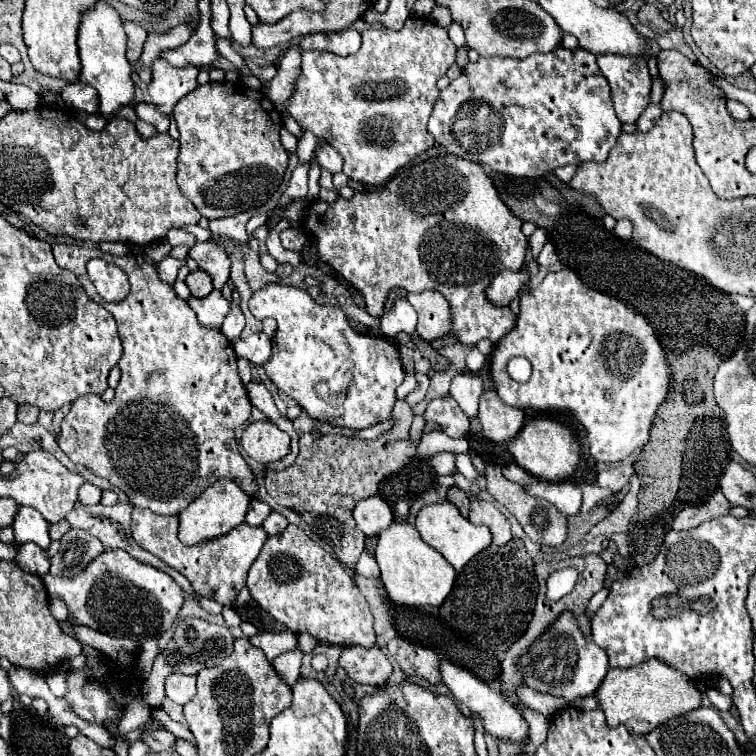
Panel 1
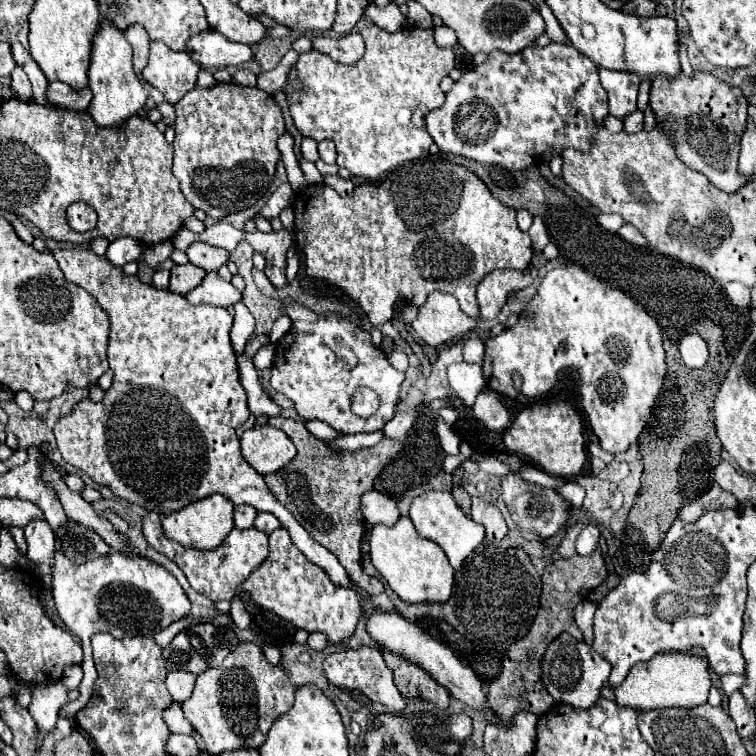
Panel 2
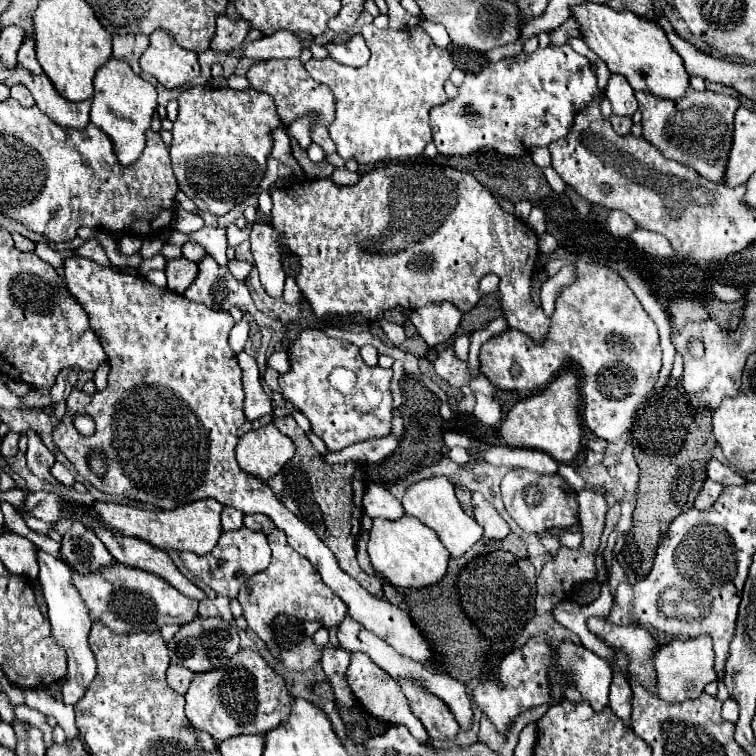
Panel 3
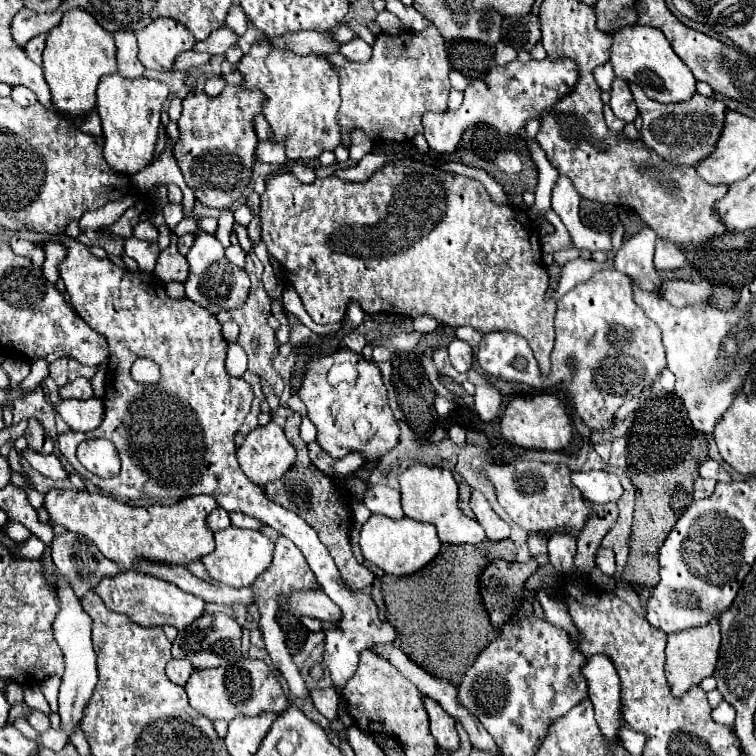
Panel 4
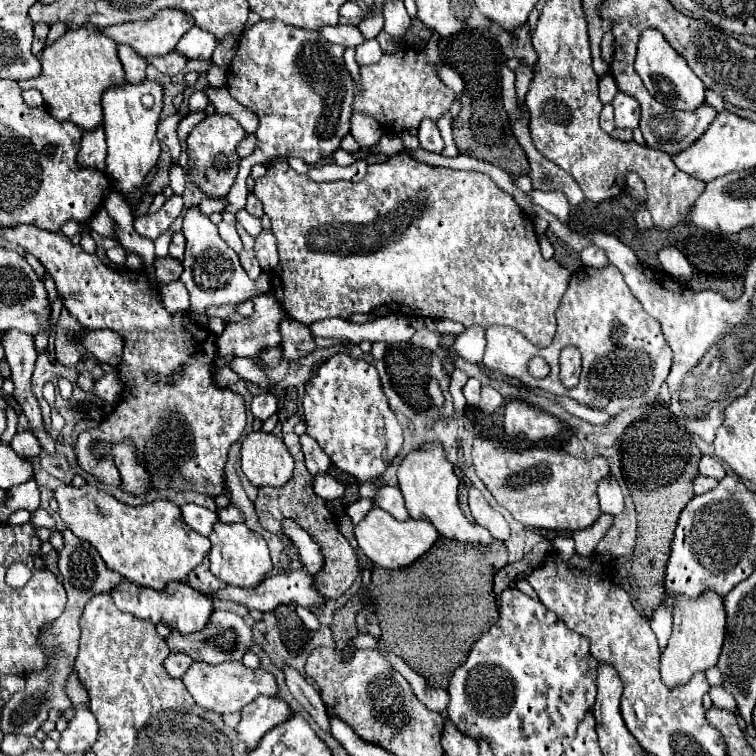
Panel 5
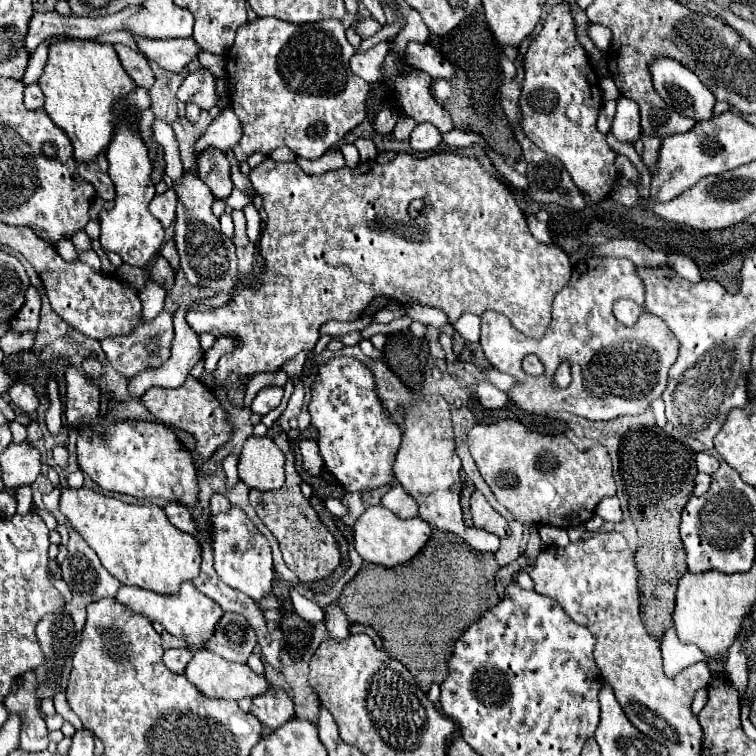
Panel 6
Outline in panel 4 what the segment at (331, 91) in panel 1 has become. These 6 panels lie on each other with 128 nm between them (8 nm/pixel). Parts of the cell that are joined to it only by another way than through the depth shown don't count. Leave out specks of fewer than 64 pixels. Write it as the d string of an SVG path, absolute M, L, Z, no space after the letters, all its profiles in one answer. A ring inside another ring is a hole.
M430 26L422 32L402 32L400 36L378 34L374 44L372 60L366 64L350 62L340 70L340 126L342 126L342 142L350 146L350 130L362 128L372 140L394 140L394 142L410 142L414 134L422 132L422 114L424 112L444 112L450 92L448 82L448 54L444 48L444 38L440 32ZM258 142L256 144L256 158L266 162L266 164L274 164L274 166L280 166L286 162L286 154L284 154L284 148L276 148L274 144L270 142Z

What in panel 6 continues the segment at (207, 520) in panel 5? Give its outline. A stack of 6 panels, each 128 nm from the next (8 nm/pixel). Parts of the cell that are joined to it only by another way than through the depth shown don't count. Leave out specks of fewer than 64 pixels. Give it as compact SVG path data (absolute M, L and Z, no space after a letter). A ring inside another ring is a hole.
M168 502L168 504L164 506L164 512L166 512L166 516L168 516L168 520L170 520L172 526L176 526L176 528L180 528L182 532L188 532L188 534L196 532L196 524L194 524L190 512L188 512L182 504Z

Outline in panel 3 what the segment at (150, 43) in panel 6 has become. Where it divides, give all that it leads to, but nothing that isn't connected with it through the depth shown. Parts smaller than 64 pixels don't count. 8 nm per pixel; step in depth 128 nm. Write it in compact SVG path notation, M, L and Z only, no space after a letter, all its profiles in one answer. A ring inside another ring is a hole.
M218 16L216 18L216 36L212 38L210 50L214 52L230 52L242 46L244 38L250 32L250 22L246 20L230 20L228 16Z

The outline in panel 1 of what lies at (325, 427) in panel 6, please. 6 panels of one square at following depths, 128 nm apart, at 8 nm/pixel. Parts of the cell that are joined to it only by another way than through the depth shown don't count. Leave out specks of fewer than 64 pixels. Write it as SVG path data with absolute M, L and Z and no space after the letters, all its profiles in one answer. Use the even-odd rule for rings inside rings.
M268 284L256 290L250 298L250 312L256 318L274 318L278 322L272 338L272 358L264 364L264 370L272 384L294 398L310 418L356 430L390 418L396 388L404 380L404 370L402 374L388 370L402 368L394 344L382 336L356 332L340 308L320 306L308 292L294 286Z

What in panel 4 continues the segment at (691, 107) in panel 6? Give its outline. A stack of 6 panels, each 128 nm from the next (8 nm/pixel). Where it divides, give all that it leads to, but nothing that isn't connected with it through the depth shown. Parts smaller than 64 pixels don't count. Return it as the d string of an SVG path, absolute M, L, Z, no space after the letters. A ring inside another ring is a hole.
M624 26L614 32L610 64L618 78L636 82L656 102L686 102L696 94L696 78L690 68L676 56L666 36L652 26Z

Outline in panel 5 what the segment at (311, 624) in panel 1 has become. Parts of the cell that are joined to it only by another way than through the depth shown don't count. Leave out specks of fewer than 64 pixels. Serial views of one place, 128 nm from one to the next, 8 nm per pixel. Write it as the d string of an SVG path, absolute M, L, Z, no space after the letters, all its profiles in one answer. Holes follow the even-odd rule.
M290 666L284 668L284 674L286 674L286 684L288 684L292 696L308 710L308 714L314 718L314 722L320 726L320 730L324 730L326 734L332 736L332 732L330 732L330 718L326 714L326 706L324 706L320 694L294 668L290 668Z

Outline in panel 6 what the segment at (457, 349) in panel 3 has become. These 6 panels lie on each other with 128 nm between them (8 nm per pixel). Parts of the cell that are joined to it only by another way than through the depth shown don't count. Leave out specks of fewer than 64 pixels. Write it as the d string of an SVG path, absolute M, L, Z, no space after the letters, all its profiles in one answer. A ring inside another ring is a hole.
M464 314L454 324L454 330L466 340L466 342L478 342L480 340L480 316L476 314Z

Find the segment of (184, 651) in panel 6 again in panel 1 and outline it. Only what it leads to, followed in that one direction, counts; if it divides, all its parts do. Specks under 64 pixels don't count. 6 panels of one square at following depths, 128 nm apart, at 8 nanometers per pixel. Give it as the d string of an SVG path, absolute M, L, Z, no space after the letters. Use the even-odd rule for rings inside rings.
M172 674L166 678L166 696L176 704L186 704L196 694L196 676Z

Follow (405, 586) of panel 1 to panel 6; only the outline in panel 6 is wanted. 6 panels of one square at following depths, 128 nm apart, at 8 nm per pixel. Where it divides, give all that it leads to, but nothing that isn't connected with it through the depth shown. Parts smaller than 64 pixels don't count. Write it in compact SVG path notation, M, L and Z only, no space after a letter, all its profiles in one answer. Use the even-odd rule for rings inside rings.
M370 506L362 512L362 516L354 522L352 526L354 530L354 548L356 552L366 560L366 562L374 562L374 564L382 564L382 566L398 566L408 562L412 556L416 556L420 552L420 548L426 544L426 540L430 538L430 524L416 518L408 518L408 520L400 520L394 512L390 512L384 506Z

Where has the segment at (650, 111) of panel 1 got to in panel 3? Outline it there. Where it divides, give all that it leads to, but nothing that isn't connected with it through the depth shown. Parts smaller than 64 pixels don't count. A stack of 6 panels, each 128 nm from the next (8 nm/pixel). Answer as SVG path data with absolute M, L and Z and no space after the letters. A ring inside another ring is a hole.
M610 116L610 124L618 134L628 134L632 128L632 118L630 116Z

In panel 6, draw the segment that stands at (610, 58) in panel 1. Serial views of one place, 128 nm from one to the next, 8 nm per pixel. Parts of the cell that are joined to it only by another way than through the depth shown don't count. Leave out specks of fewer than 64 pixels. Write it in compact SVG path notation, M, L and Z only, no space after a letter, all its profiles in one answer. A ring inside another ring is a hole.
M624 96L618 98L616 118L612 122L612 134L618 140L630 142L630 144L634 144L636 138L640 138L640 112L634 100L624 98Z

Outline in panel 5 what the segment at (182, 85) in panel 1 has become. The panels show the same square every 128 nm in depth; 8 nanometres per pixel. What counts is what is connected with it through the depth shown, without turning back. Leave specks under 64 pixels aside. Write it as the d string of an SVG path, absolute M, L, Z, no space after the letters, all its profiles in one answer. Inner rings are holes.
M164 8L154 18L142 22L114 24L112 28L98 28L114 42L132 46L140 56L164 56L172 52L176 42L194 26L192 16L178 8Z

